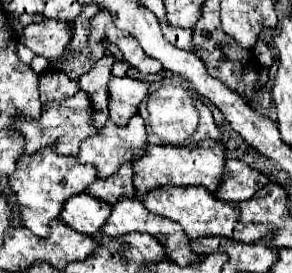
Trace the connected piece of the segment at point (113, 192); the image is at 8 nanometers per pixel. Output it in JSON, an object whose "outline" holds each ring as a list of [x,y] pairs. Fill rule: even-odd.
{"outline":[[[122,164],[114,176],[90,184],[90,188],[86,188],[86,194],[98,200],[106,200],[106,204],[116,204],[120,196],[132,198],[136,192],[132,186],[132,174],[132,164]]]}

